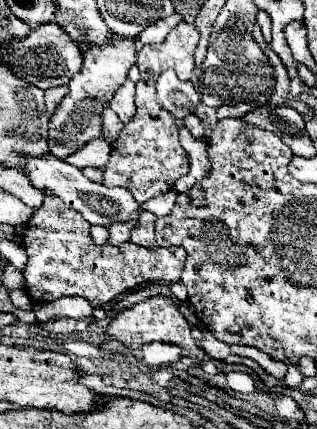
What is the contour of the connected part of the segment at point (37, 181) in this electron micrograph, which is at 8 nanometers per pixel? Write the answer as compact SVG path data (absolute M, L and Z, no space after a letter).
M41 155L41 157L31 157L27 159L27 163L23 165L23 171L27 173L31 185L35 189L41 189L45 195L53 195L63 199L63 203L81 213L83 219L87 219L91 225L103 225L107 227L109 223L115 221L129 221L131 215L135 215L139 211L139 203L133 199L133 195L123 189L123 187L105 187L101 183L95 183L91 179L87 179L77 167L53 157L53 155Z

